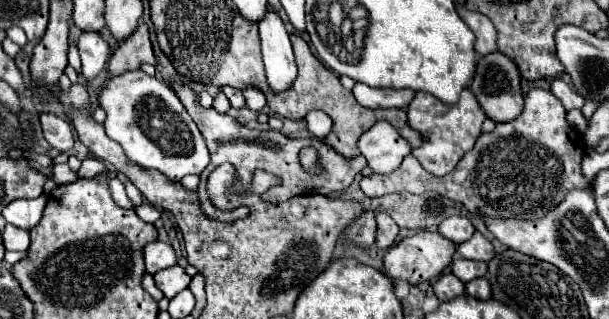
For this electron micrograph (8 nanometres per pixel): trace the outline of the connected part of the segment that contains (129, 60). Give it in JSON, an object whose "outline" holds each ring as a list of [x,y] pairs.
{"outline":[[[140,20],[138,28],[112,54],[112,58],[108,62],[106,80],[114,78],[114,76],[120,76],[128,70],[138,70],[138,66],[142,62],[156,66],[156,56],[154,56],[152,40],[150,40],[150,28],[144,20]]]}

